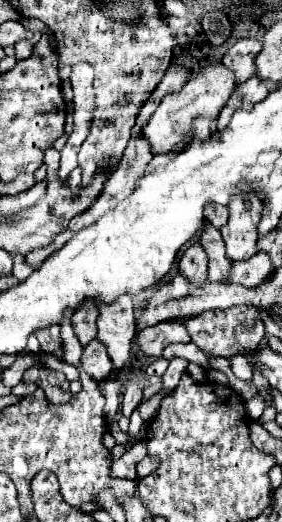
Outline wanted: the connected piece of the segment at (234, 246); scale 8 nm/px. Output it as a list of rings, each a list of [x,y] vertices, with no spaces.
[[[234,196],[234,200],[228,204],[230,220],[220,230],[222,240],[226,244],[226,258],[232,262],[248,260],[258,252],[258,246],[256,246],[258,222],[260,222],[258,212],[262,210],[262,204],[258,204],[258,200],[254,200],[252,208],[246,210],[242,198],[244,196]]]

